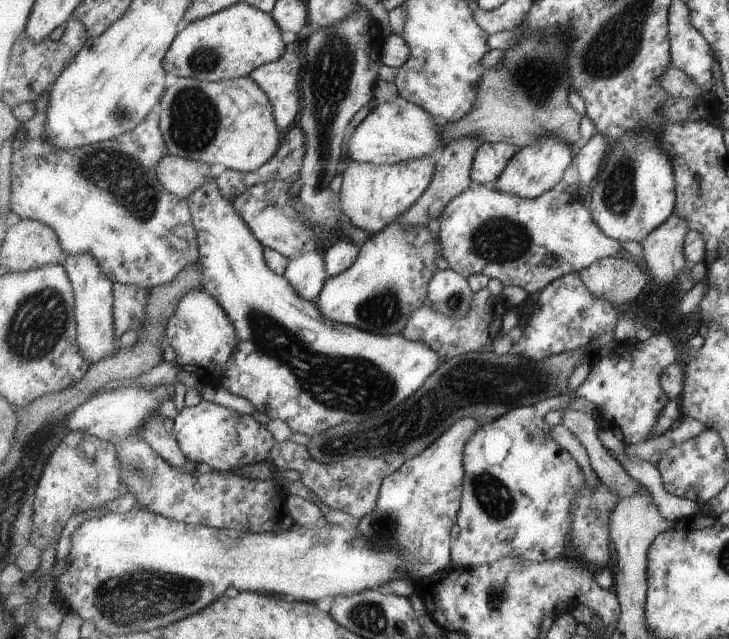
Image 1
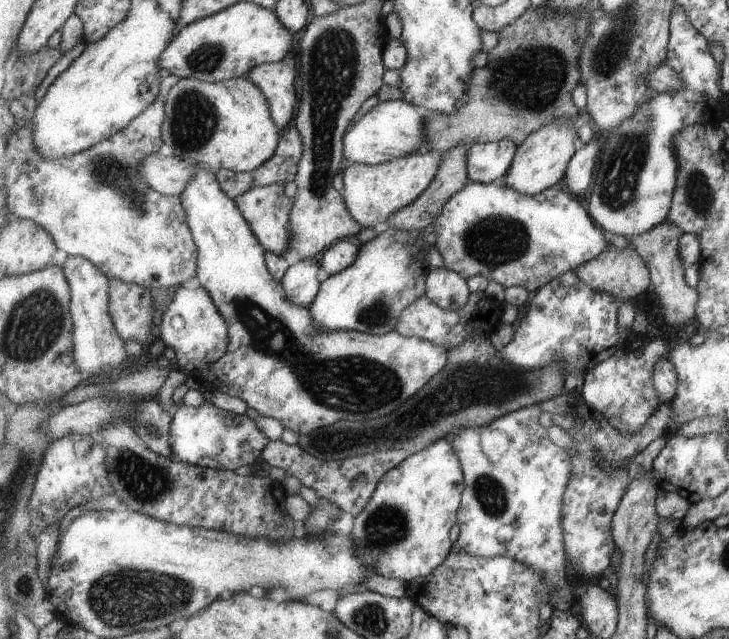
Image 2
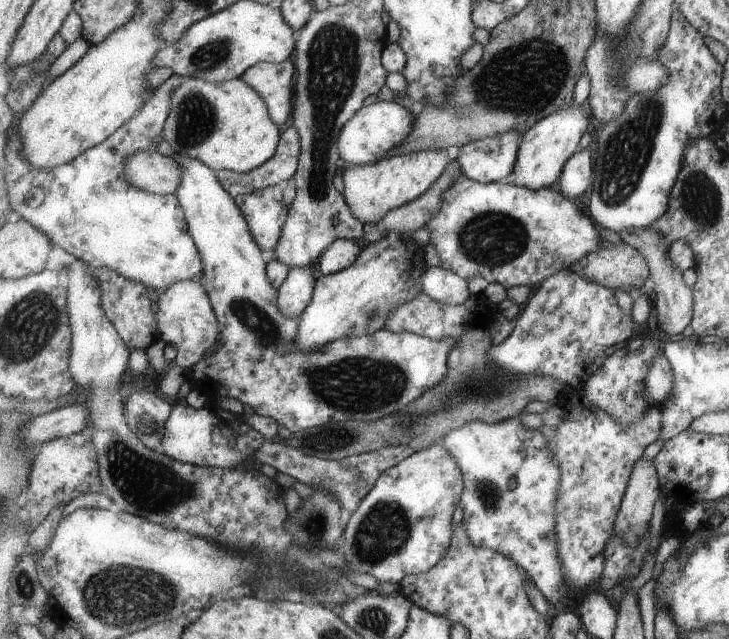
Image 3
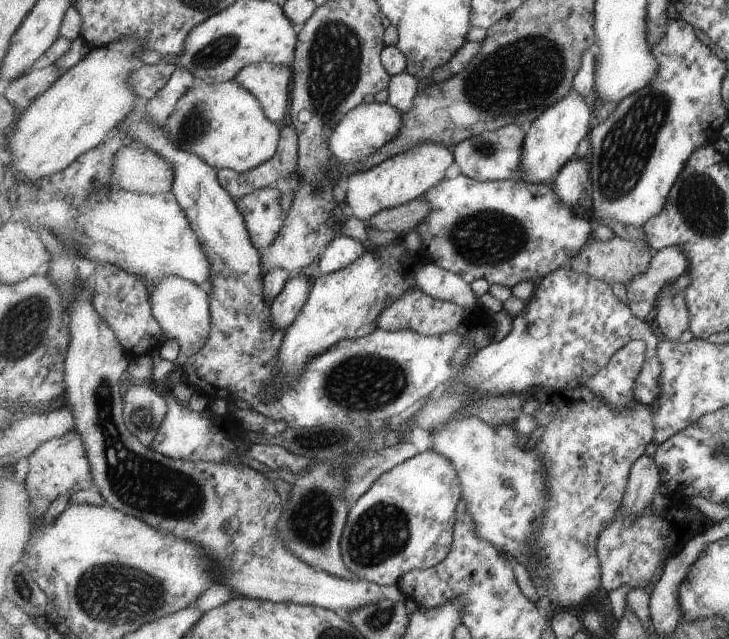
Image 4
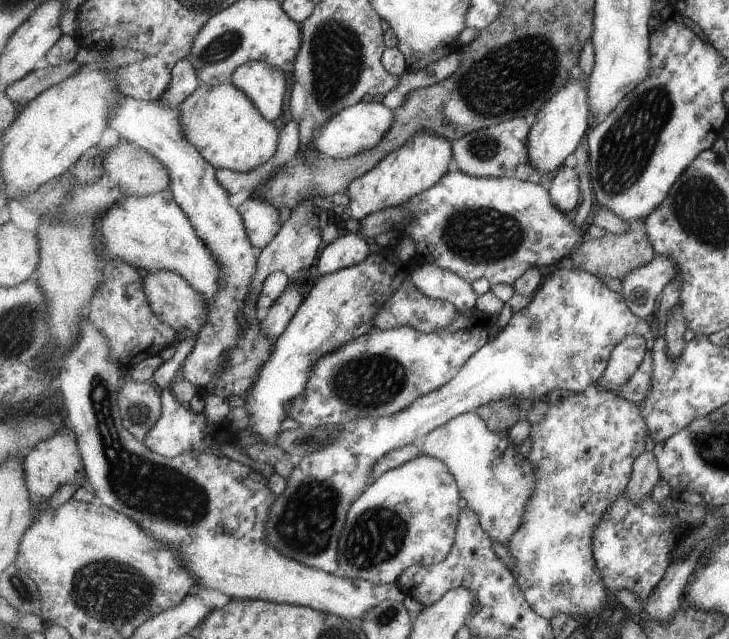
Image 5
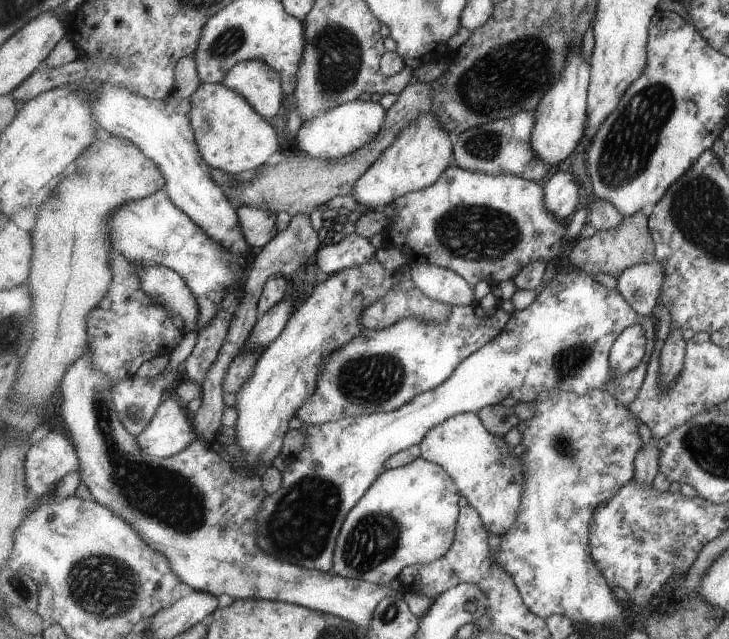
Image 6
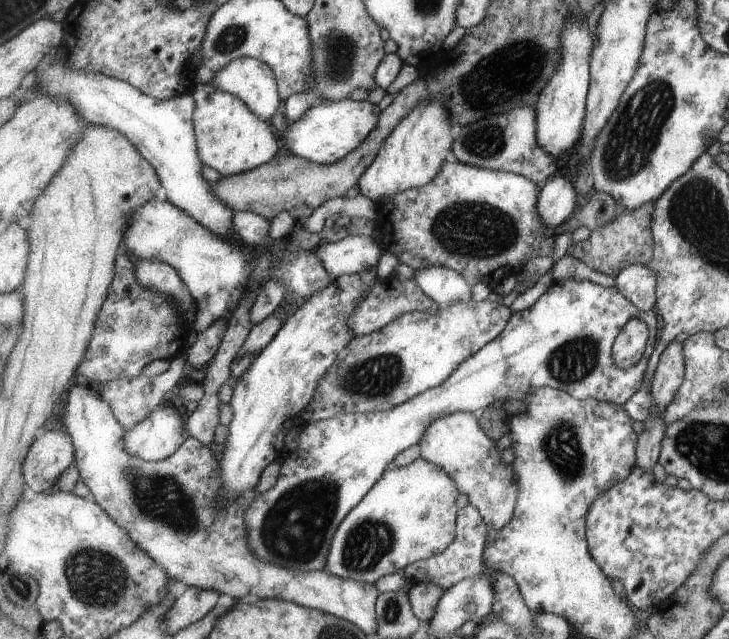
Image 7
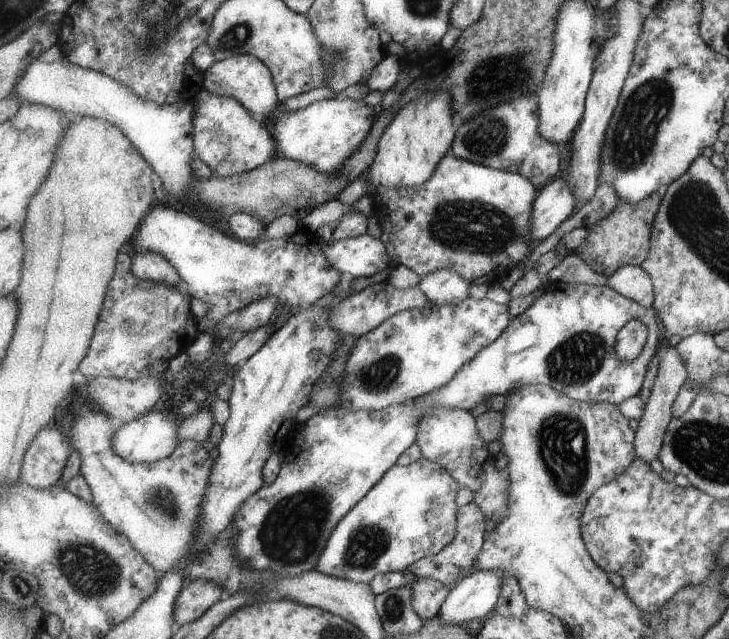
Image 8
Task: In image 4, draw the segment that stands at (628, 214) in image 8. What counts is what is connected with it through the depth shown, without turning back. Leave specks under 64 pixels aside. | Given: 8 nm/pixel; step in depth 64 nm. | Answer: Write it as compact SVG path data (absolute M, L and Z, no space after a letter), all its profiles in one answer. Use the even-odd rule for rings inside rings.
M617 236L607 241L593 238L585 250L573 258L571 269L576 270L579 274L586 274L591 278L601 279L601 282L609 283L609 286L623 284L629 288L633 280L637 280L641 274L645 274L652 264L652 258L658 253L658 250L645 242L633 242Z

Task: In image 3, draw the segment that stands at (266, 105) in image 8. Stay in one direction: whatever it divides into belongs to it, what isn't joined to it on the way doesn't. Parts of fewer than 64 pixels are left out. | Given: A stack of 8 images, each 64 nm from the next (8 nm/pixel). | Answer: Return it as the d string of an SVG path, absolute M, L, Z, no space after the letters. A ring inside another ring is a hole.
M295 57L278 64L258 63L242 76L265 100L269 115L283 126L295 109L296 62Z

